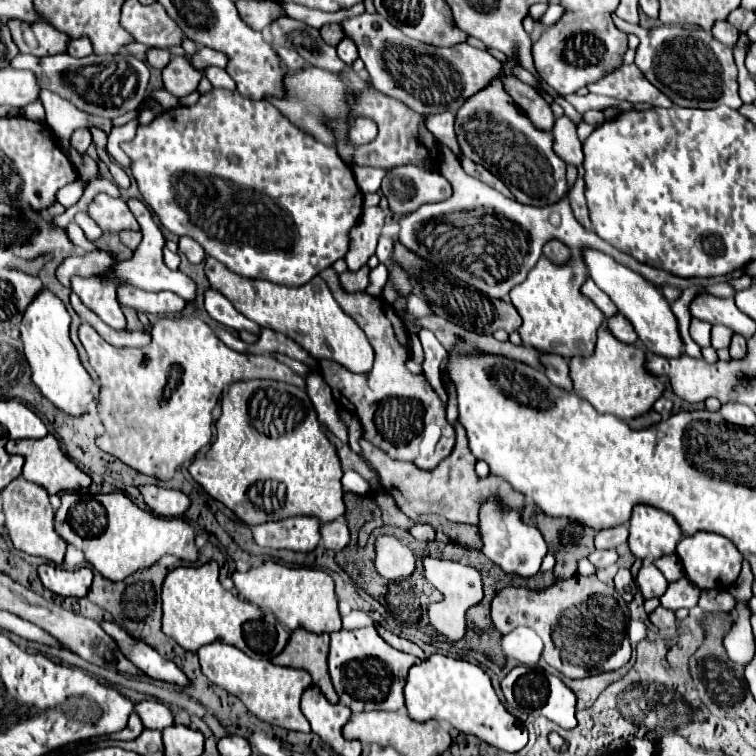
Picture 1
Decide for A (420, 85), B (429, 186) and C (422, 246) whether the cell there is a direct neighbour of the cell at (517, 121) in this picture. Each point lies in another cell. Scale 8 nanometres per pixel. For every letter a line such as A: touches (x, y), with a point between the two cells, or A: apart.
A: touches (476, 92)
B: apart
C: touches (538, 206)

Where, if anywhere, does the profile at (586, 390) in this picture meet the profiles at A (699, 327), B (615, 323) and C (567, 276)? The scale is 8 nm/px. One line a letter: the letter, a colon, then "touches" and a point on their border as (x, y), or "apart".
A: apart
B: touches (615, 335)
C: touches (594, 346)

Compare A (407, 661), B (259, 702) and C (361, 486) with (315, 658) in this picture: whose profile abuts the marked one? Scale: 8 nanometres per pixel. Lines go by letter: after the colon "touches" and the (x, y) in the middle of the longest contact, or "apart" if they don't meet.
A: touches (328, 669)
B: touches (294, 668)
C: apart

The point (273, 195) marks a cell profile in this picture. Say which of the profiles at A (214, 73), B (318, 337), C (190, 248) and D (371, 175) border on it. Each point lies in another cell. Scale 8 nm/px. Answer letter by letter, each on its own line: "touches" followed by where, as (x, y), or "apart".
A: touches (225, 88)
B: touches (260, 278)
C: touches (197, 242)
D: touches (356, 182)

